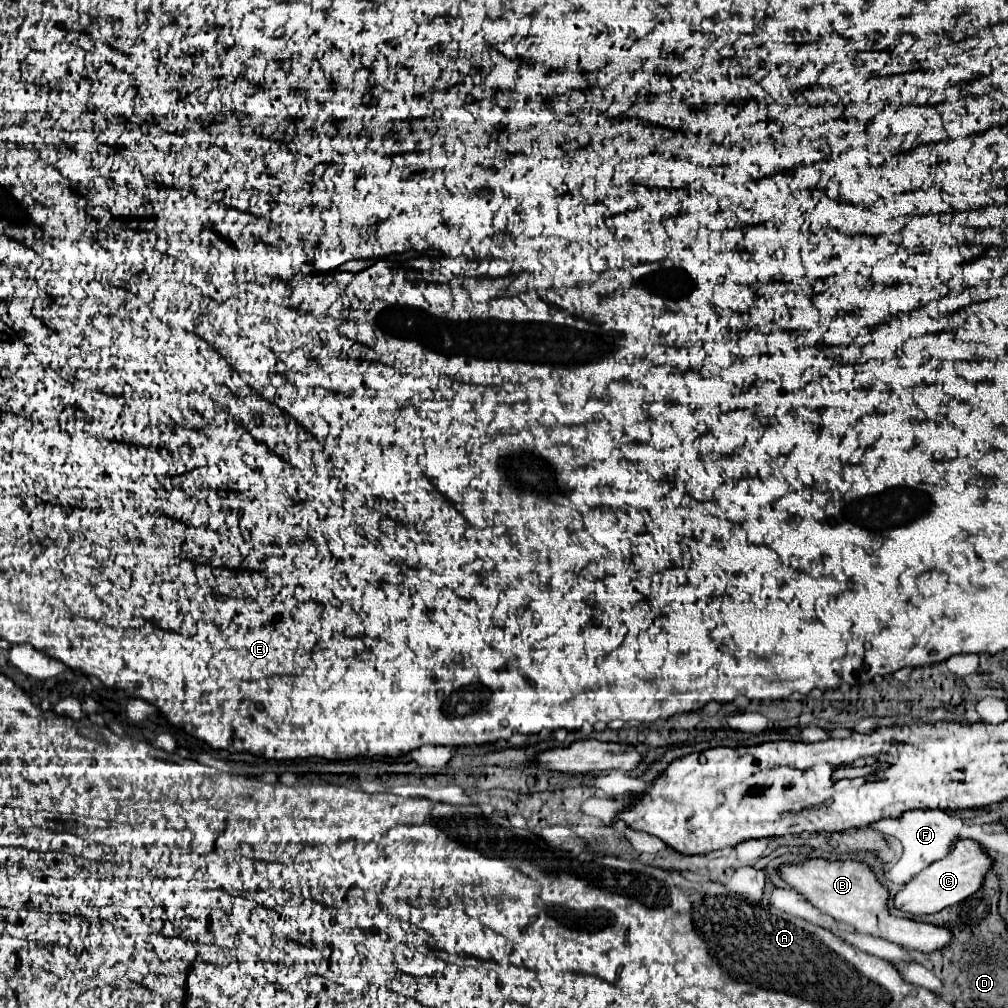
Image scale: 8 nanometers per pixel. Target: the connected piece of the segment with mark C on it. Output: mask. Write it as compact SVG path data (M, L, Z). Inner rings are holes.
M960 839L952 851L920 871L912 881L906 883L906 887L896 893L894 905L904 911L904 913L914 913L914 915L926 915L926 913L938 913L944 907L956 905L976 893L986 879L986 873L994 867L994 859L988 855L988 851L974 839Z

